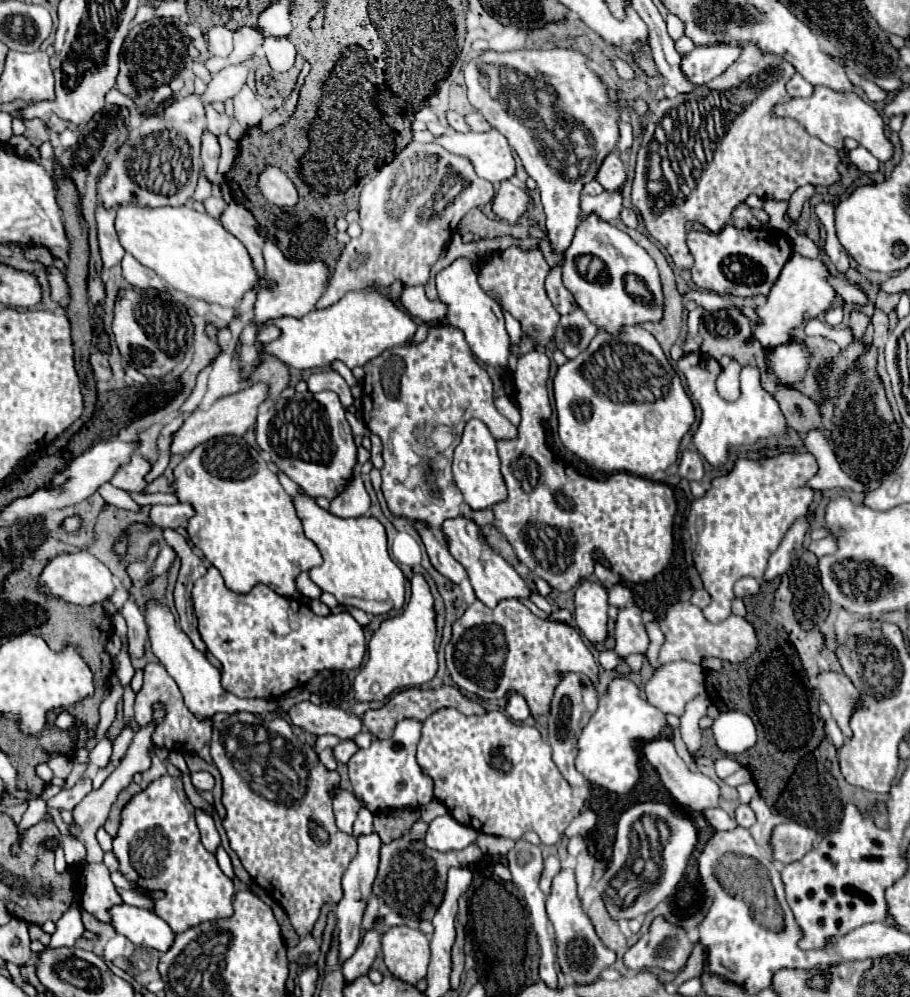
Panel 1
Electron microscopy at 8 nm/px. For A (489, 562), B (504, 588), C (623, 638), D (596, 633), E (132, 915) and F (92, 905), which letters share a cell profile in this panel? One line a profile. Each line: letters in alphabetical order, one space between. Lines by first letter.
A B
C
D
E
F

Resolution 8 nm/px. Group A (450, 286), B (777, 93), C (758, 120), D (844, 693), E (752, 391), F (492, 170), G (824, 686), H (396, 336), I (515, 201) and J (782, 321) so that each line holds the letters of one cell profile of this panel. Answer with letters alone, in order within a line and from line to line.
A
B C
D G
E
F
H
I
J

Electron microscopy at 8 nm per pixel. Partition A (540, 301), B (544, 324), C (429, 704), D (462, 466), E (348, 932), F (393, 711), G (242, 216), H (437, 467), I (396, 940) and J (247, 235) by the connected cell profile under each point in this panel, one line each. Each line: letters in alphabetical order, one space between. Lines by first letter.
A B
C F
D
E
G J
H
I

